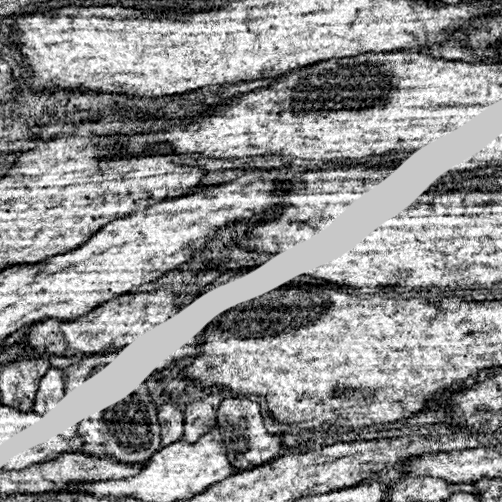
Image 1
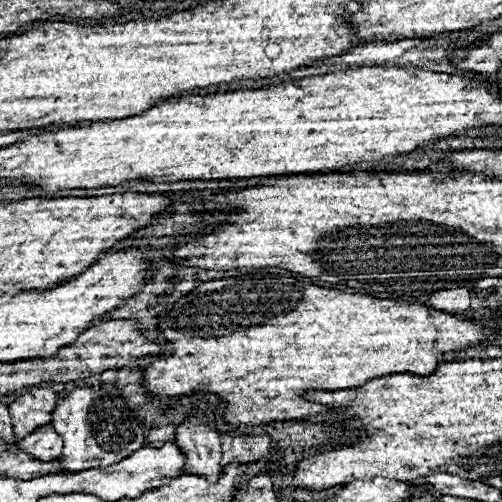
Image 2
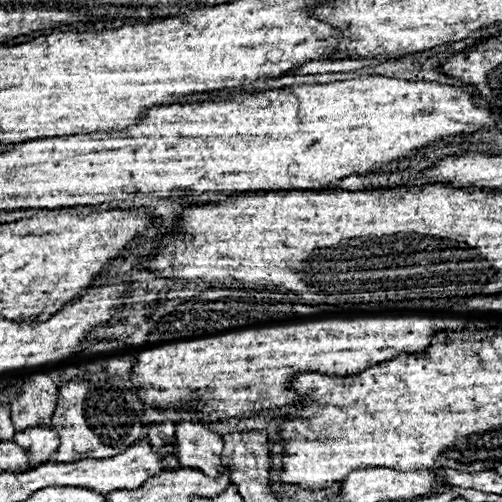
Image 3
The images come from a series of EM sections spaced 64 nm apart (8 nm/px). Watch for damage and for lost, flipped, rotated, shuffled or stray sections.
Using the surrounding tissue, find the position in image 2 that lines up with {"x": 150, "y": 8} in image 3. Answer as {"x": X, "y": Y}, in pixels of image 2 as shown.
{"x": 149, "y": 1}

